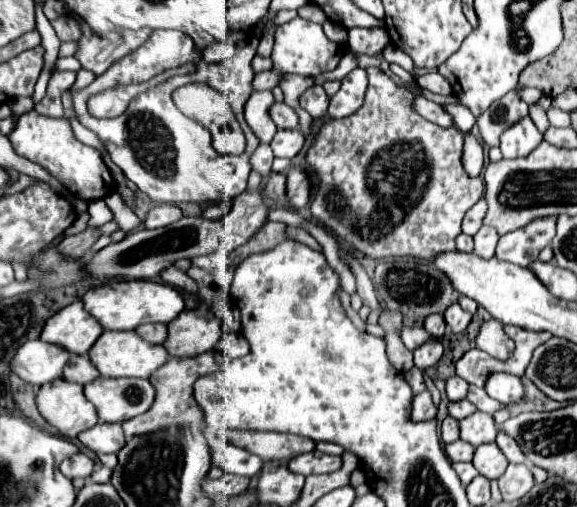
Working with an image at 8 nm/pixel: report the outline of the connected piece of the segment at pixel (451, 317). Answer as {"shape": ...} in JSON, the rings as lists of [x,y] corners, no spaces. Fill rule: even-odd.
{"shape":[[[451,304],[447,310],[445,310],[445,314],[443,314],[443,318],[445,318],[445,322],[447,322],[447,328],[451,330],[451,332],[463,332],[467,326],[469,326],[469,322],[471,322],[471,314],[469,312],[465,312],[459,304]]]}

